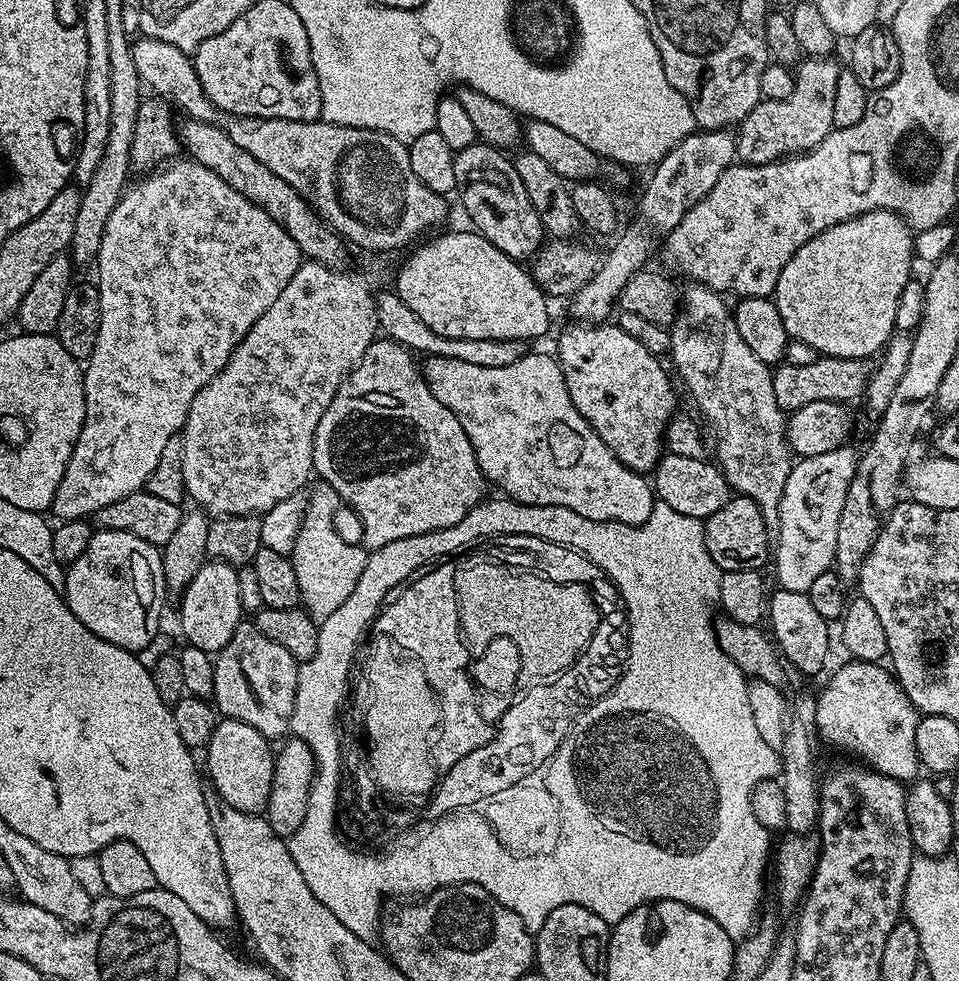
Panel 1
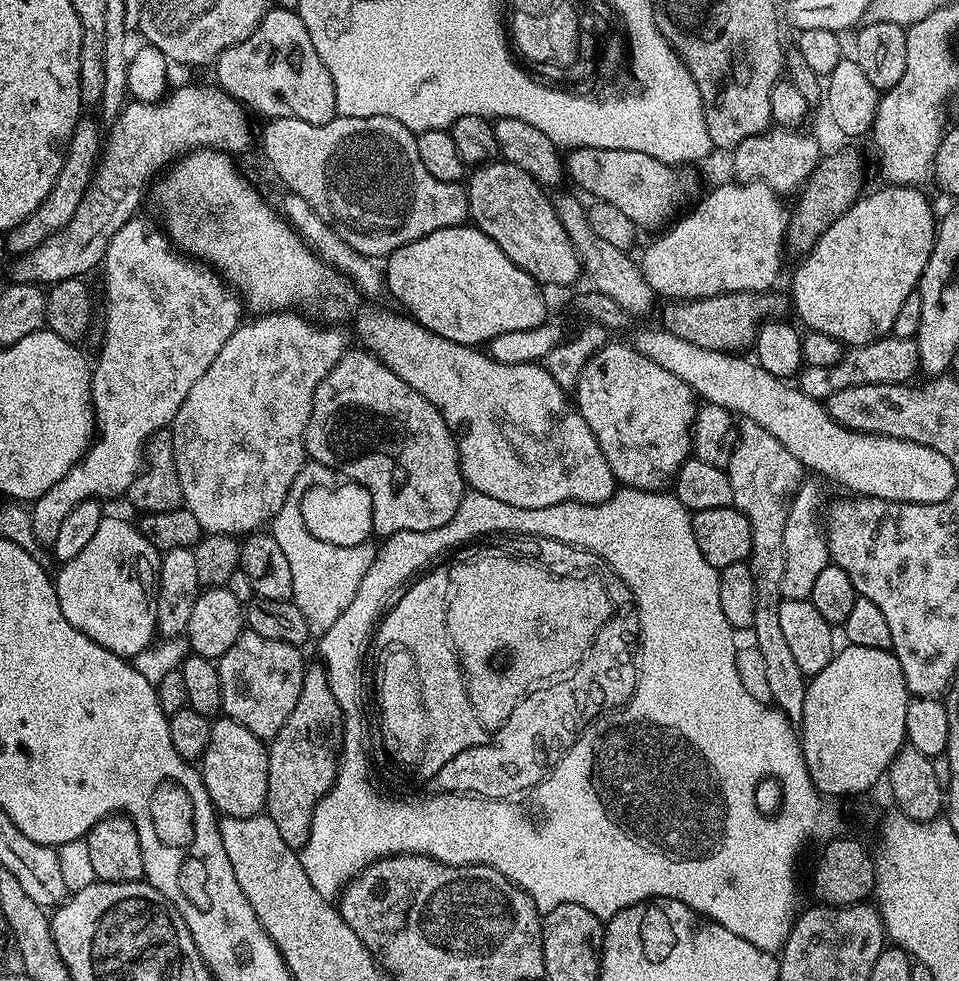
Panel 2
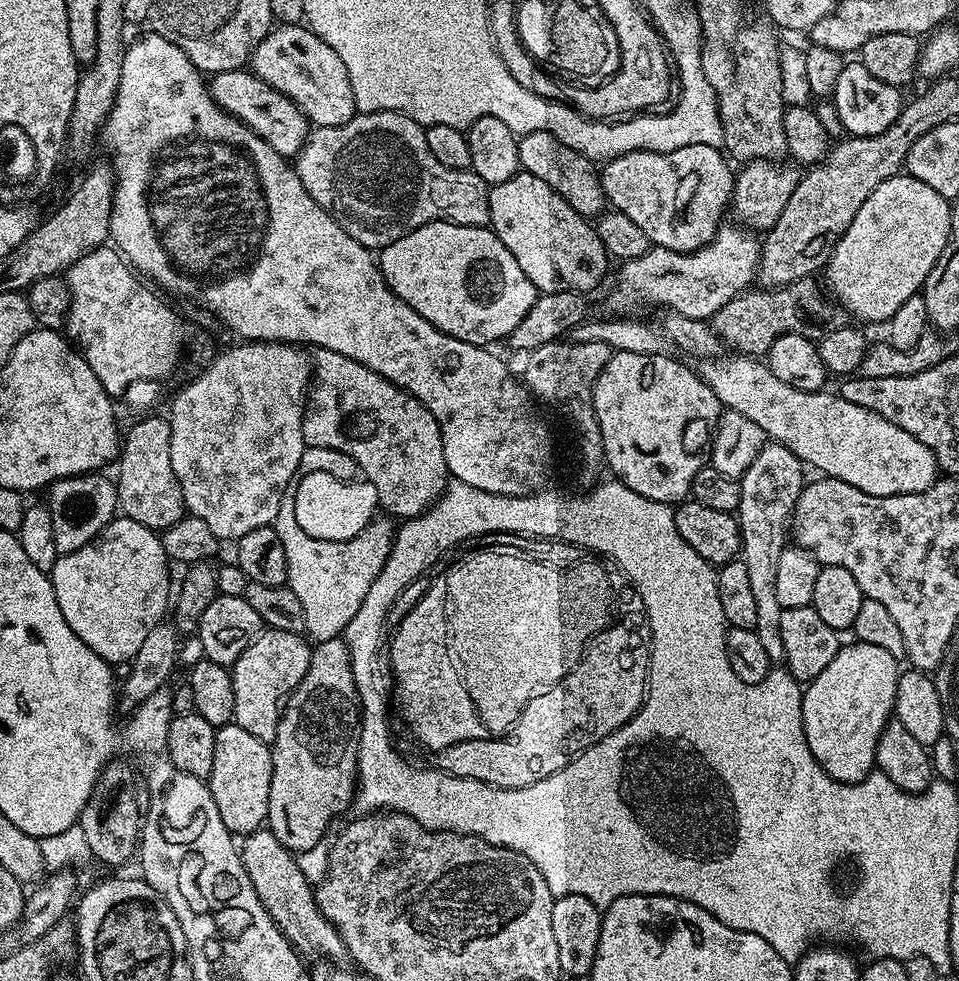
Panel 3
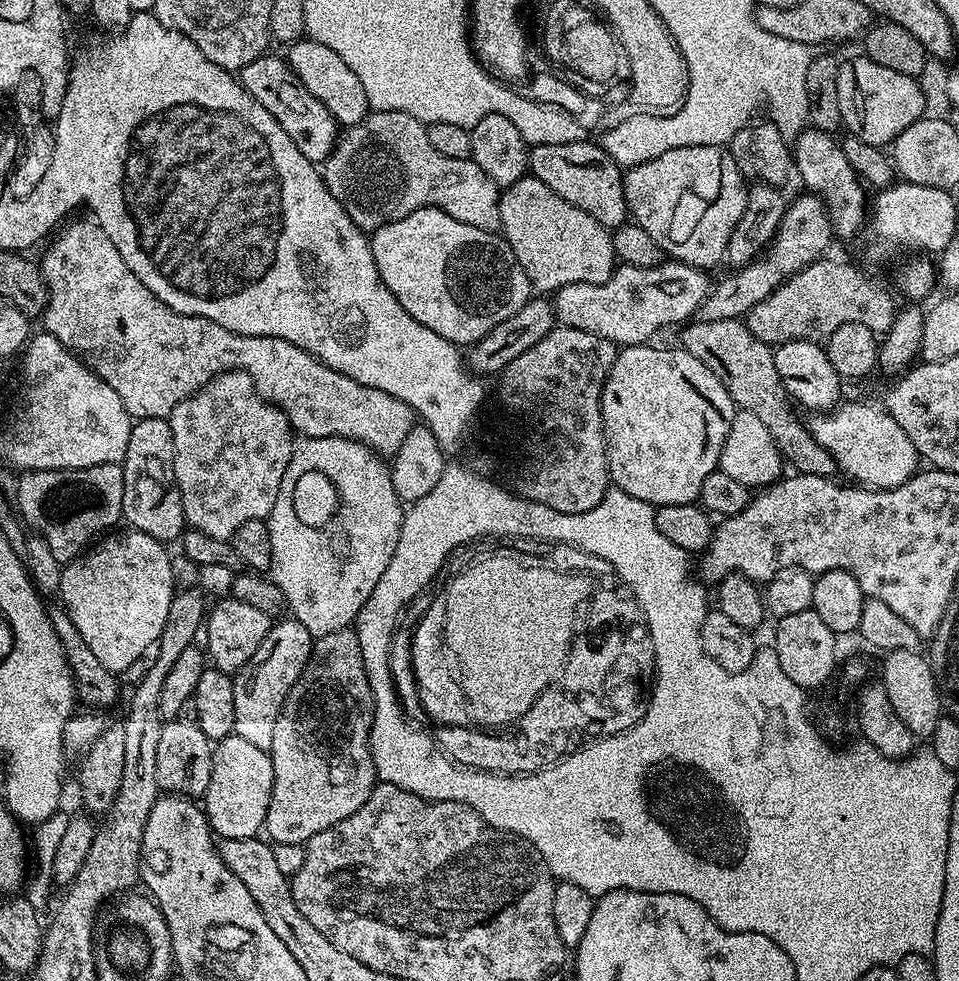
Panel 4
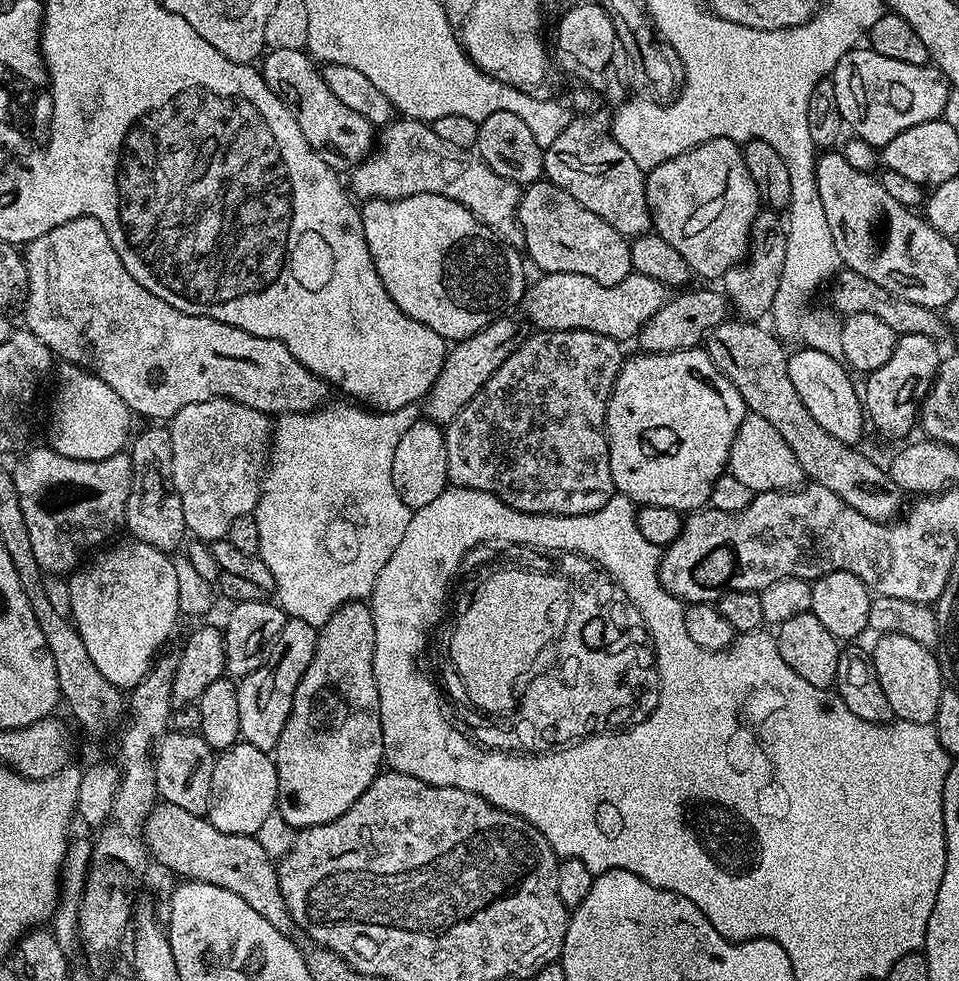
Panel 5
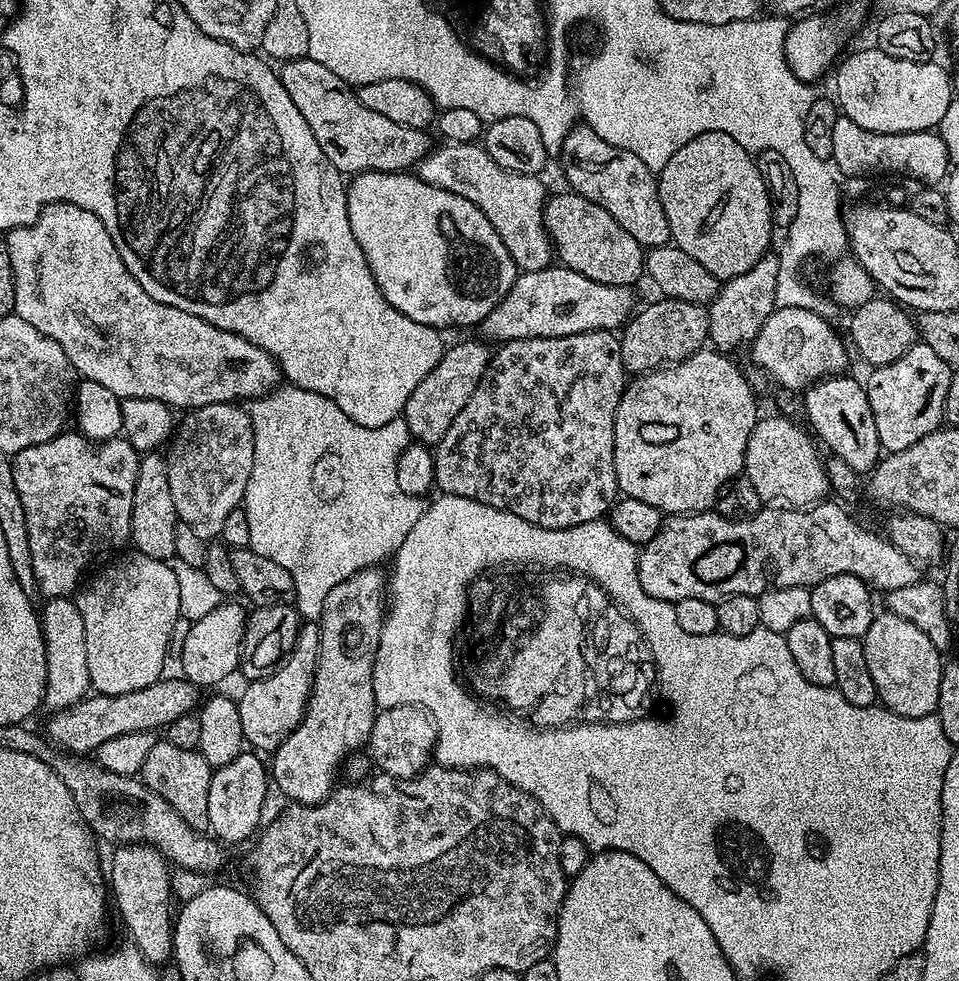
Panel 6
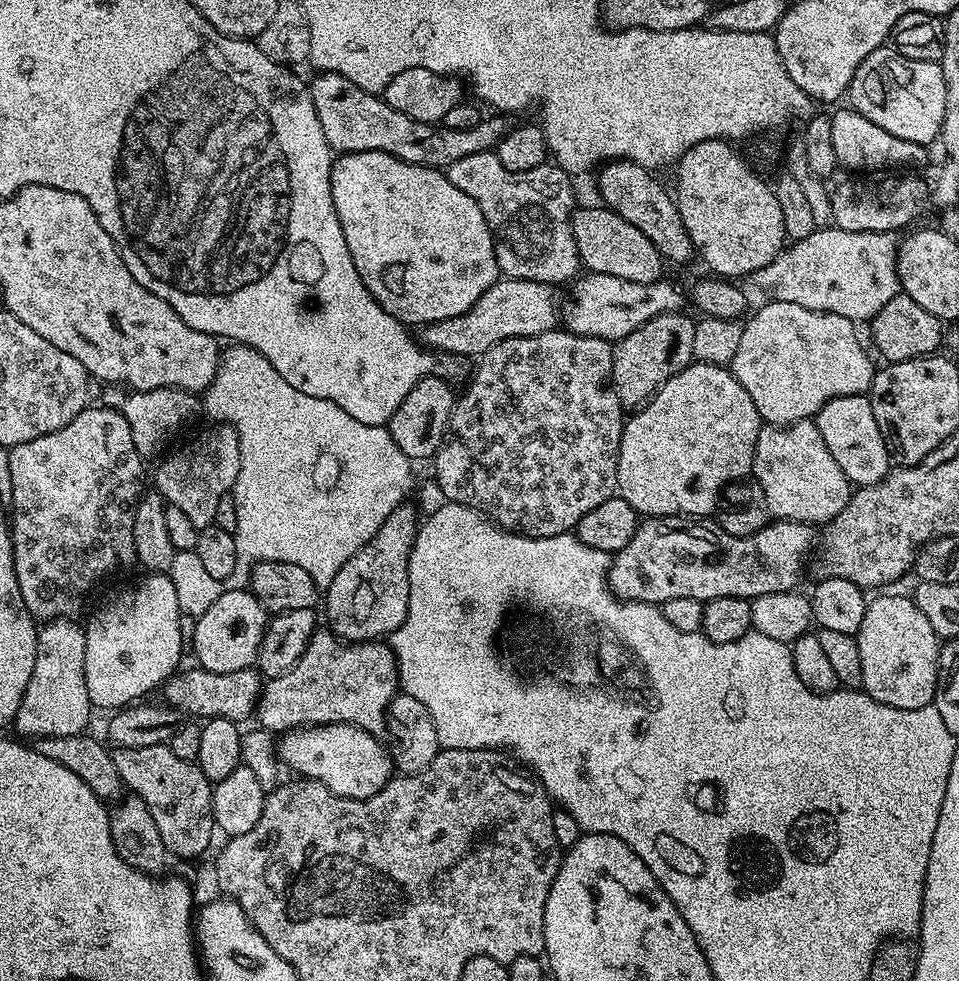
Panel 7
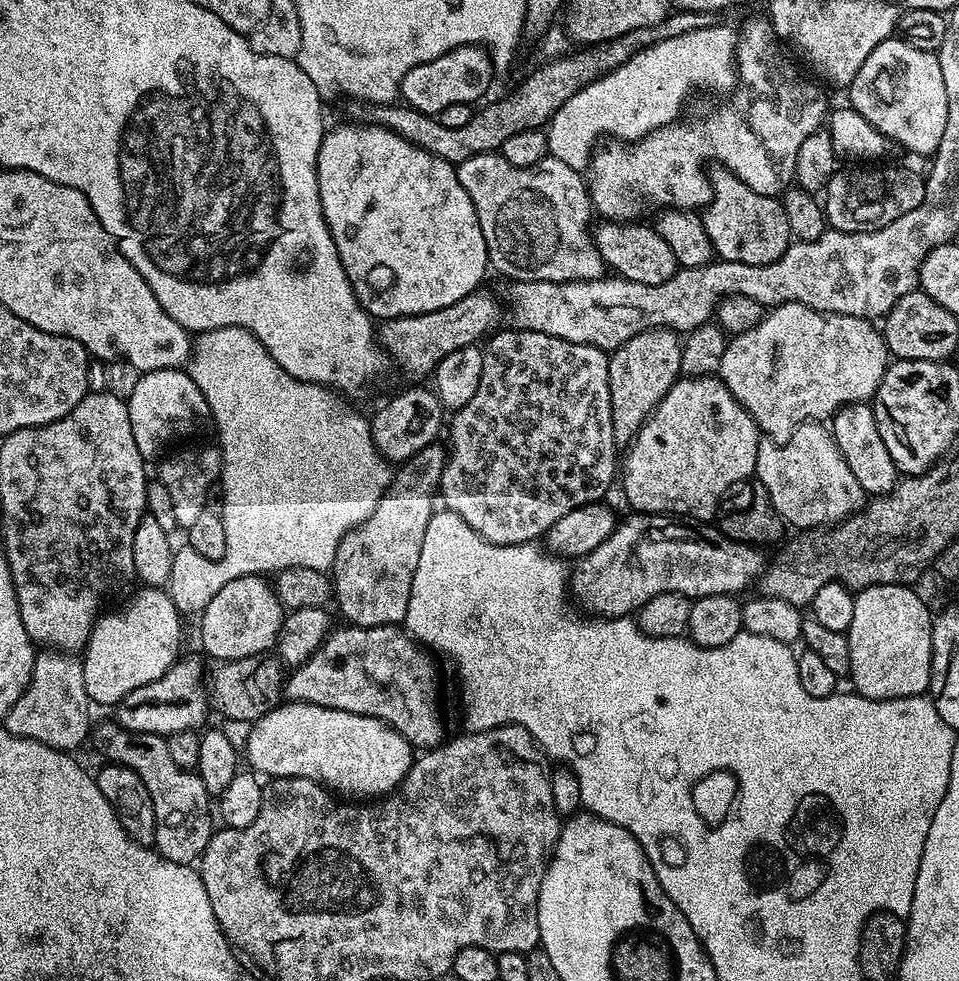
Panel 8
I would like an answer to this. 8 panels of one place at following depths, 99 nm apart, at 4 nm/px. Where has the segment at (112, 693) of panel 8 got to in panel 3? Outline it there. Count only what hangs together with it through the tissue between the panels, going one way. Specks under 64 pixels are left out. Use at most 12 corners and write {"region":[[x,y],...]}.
{"region":[[113,518],[50,573],[62,618],[113,666],[170,608],[160,536]]}

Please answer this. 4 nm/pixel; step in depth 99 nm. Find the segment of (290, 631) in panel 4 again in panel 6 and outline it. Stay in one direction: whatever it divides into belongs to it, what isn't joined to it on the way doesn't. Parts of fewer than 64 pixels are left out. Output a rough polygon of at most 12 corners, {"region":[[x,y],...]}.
{"region":[[301,623],[274,674],[238,696],[242,734],[271,754],[296,729],[321,655]]}

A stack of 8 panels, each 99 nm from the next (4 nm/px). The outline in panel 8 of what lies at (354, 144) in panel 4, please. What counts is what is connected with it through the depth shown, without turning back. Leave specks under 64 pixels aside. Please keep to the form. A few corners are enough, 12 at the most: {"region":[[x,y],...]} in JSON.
{"region":[[457,164],[508,280],[599,280],[585,177]]}

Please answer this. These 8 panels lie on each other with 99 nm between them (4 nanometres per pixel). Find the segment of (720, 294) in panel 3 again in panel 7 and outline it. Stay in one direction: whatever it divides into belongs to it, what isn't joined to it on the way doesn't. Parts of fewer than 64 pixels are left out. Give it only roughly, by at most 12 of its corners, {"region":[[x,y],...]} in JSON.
{"region":[[501,278],[466,314],[423,325],[437,352],[479,358],[551,332],[551,284]]}

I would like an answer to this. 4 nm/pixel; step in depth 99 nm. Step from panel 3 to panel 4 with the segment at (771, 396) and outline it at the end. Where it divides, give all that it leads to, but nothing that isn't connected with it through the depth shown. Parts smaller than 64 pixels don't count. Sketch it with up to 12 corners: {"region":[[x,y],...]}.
{"region":[[841,403],[811,417],[837,469],[873,490],[918,471],[883,407]]}

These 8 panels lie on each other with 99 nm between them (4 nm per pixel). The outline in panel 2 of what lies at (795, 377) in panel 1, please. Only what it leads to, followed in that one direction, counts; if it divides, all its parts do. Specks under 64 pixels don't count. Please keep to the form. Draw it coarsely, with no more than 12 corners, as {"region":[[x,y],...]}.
{"region":[[889,334],[849,347],[834,366],[805,367],[798,387],[824,402],[863,384],[907,384],[915,339]]}

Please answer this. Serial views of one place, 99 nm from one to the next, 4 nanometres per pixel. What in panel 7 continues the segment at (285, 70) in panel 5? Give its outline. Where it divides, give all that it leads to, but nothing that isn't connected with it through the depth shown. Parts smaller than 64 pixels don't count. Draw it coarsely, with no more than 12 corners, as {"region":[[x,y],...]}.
{"region":[[338,74],[310,84],[340,154],[390,152],[446,170],[493,151],[510,127],[423,124]]}

